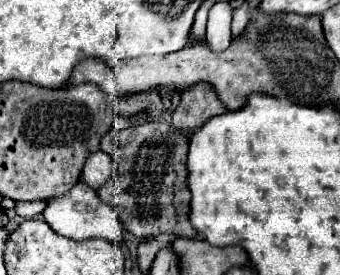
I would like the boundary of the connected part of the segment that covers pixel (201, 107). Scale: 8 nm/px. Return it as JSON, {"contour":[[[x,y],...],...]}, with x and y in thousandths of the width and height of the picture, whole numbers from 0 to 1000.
{"contour":[[[571,305],[535,335],[529,385],[506,415],[506,451],[518,465],[582,473],[624,422],[641,422],[659,407],[671,407],[671,393],[647,371],[647,356],[635,349],[618,305]]]}

